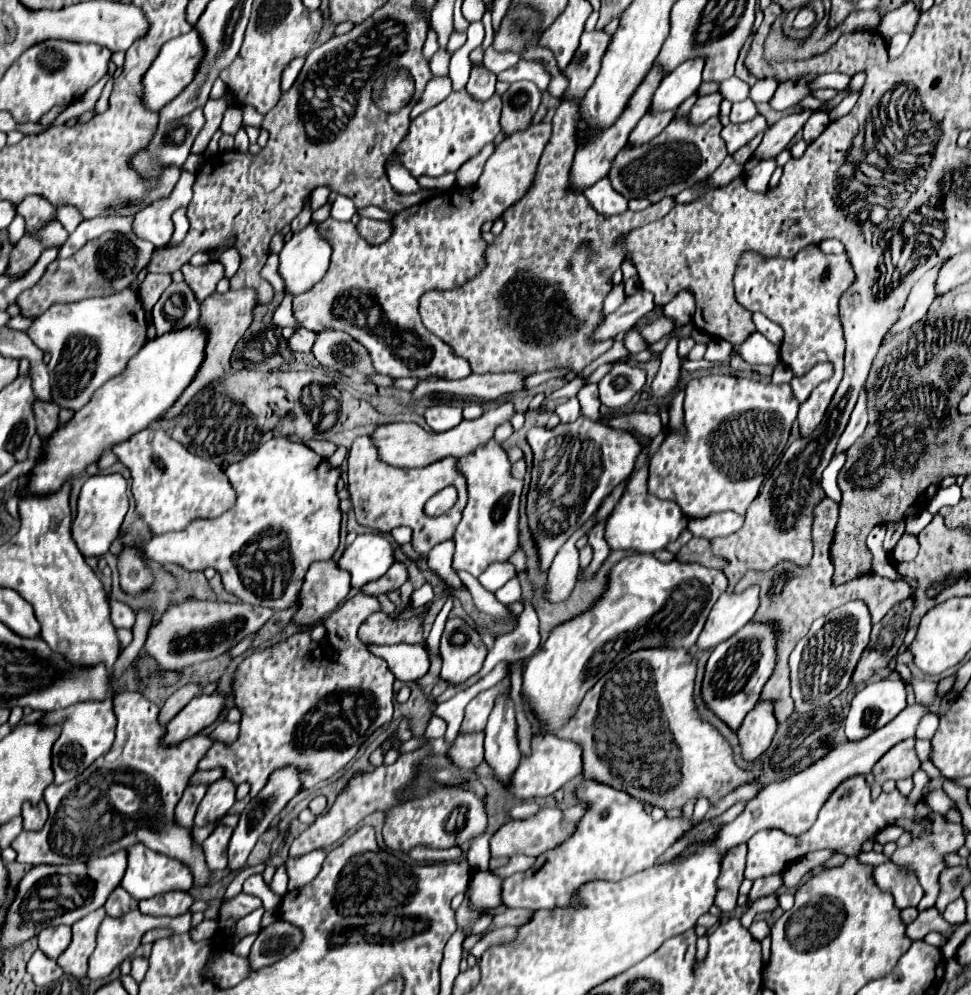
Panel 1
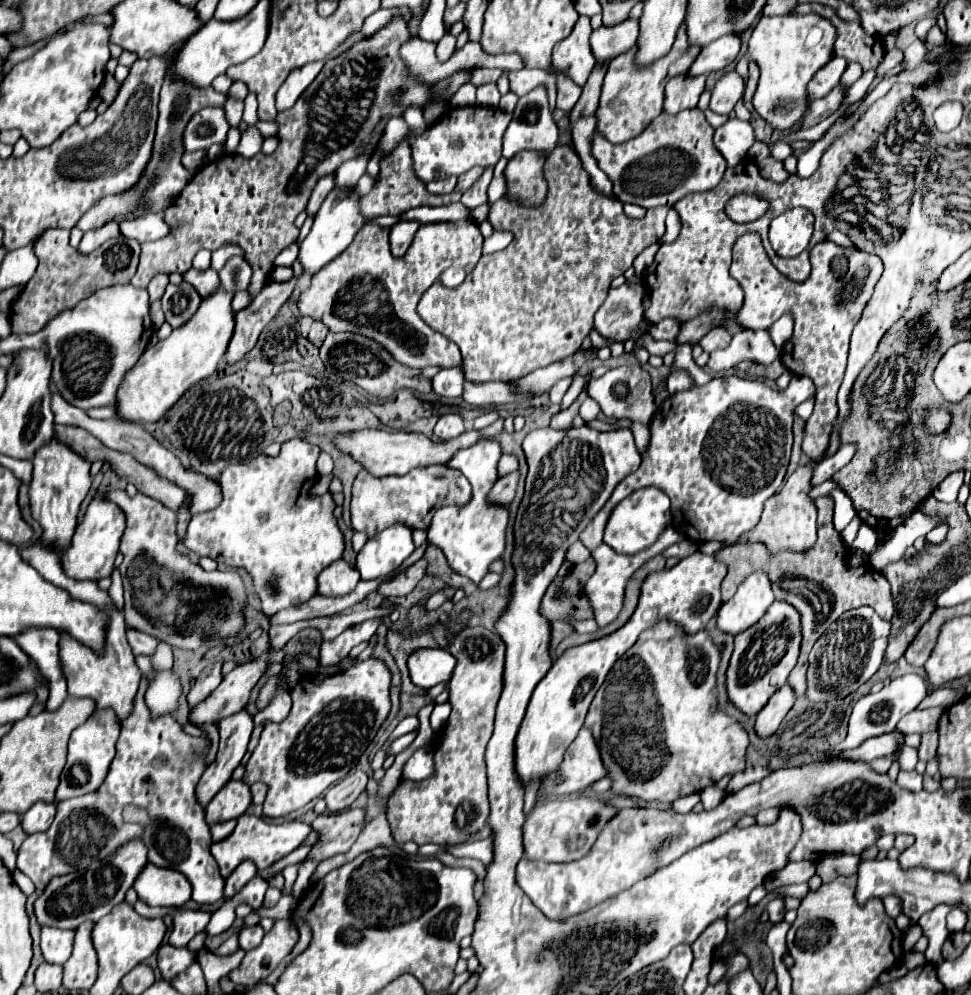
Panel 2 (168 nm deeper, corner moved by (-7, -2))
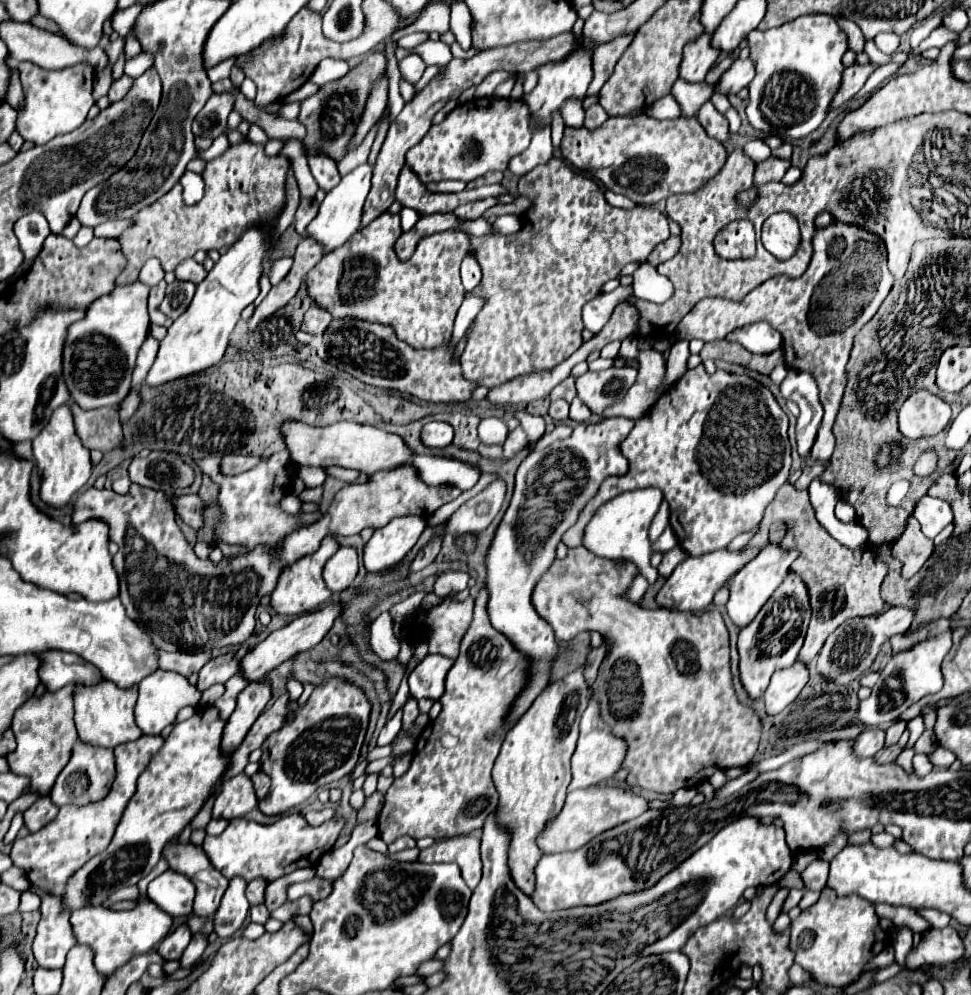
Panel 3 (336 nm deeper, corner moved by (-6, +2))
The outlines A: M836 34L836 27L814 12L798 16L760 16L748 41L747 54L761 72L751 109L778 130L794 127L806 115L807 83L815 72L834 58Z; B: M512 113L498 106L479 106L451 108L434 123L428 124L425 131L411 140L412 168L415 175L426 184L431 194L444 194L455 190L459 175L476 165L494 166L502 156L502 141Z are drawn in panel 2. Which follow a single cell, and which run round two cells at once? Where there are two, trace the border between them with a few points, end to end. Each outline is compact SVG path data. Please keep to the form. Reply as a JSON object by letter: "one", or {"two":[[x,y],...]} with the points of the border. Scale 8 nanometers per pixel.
{"A":"one","B":{"two":[[456,177],[452,175],[441,179],[433,179],[426,184]]}}

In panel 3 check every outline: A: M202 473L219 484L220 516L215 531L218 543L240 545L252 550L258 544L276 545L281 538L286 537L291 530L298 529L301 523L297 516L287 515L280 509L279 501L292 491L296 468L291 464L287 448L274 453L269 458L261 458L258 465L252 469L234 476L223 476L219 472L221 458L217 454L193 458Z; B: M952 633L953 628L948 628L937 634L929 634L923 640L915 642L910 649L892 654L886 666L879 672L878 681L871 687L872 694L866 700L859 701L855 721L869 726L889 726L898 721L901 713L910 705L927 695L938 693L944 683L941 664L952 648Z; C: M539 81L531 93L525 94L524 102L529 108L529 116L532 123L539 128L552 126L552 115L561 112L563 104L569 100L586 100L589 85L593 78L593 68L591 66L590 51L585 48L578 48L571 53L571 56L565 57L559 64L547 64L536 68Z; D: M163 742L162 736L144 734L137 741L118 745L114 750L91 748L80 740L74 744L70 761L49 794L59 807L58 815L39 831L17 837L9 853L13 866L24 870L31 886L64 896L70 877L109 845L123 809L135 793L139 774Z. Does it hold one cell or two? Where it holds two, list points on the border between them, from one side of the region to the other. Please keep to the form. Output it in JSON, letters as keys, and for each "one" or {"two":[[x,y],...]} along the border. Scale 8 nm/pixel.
{"A":"one","B":"one","C":"one","D":{"two":[[113,750],[116,773],[107,795],[95,803],[81,806],[65,804],[59,807]]}}

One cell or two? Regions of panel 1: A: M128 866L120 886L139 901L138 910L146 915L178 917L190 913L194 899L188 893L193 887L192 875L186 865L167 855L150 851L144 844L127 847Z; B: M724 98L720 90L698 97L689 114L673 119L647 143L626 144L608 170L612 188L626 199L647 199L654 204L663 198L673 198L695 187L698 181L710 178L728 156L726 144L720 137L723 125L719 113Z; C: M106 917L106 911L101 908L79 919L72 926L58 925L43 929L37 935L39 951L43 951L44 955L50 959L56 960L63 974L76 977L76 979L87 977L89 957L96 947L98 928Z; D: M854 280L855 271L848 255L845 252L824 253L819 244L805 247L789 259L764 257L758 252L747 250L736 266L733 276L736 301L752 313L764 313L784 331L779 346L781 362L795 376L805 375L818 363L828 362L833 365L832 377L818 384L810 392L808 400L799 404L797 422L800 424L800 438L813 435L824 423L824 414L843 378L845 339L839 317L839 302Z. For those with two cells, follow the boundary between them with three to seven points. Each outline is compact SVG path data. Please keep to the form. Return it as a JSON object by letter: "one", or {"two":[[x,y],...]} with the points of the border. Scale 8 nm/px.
{"A":{"two":[[187,892],[184,890],[171,890],[150,898],[143,898],[139,902]]},"B":{"two":[[689,114],[688,119],[694,124],[700,124],[712,116],[718,116]]},"C":{"two":[[71,926],[70,941],[56,959]]},"D":"one"}

